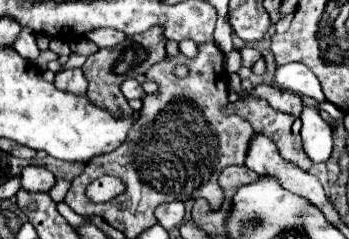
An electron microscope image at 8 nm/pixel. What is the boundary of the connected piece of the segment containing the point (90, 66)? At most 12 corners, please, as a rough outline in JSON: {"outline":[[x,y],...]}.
{"outline":[[160,28],[88,56],[88,100],[130,118],[120,84],[166,56]]}

